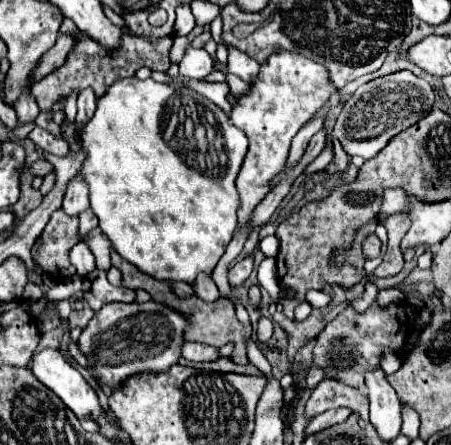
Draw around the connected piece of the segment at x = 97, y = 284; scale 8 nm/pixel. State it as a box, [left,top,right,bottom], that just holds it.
[83,269,135,311]

